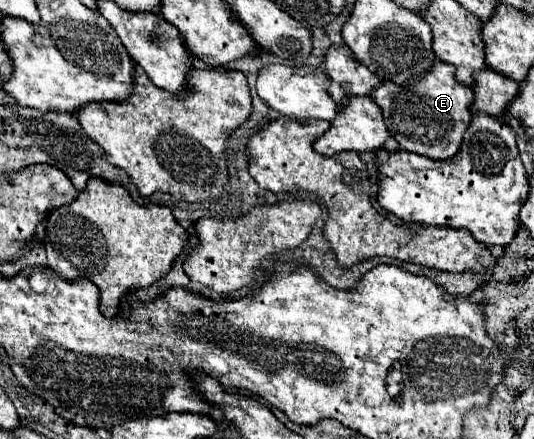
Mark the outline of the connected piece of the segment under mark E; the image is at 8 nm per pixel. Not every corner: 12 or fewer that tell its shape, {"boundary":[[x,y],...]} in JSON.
{"boundary":[[435,63],[371,99],[401,149],[451,159],[473,89]]}

